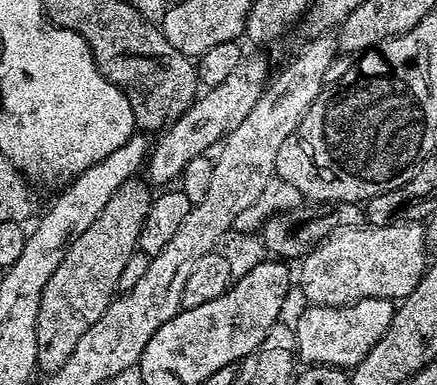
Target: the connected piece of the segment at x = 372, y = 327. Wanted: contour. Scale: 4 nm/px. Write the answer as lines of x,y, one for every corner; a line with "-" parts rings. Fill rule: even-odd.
362,299
343,307
304,306
299,320
293,323
295,349
304,364
317,367
354,369
381,341
389,321
393,321
396,304
389,299

